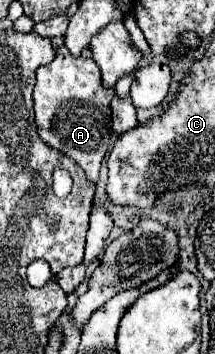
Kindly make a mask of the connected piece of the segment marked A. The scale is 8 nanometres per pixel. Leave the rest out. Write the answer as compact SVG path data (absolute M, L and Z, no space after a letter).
M61 46L53 62L37 68L33 100L39 136L51 148L57 148L65 156L73 158L93 184L99 182L101 160L109 148L109 104L113 96L115 92L101 88L101 72L89 48L85 48L79 56L73 56L65 46Z

